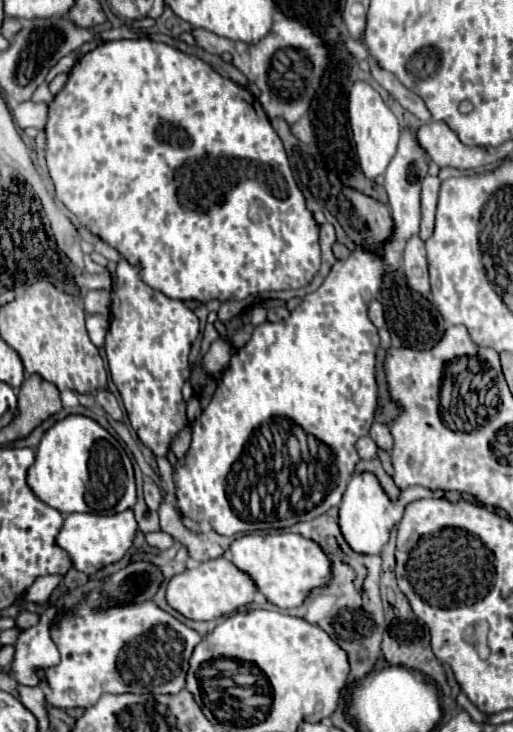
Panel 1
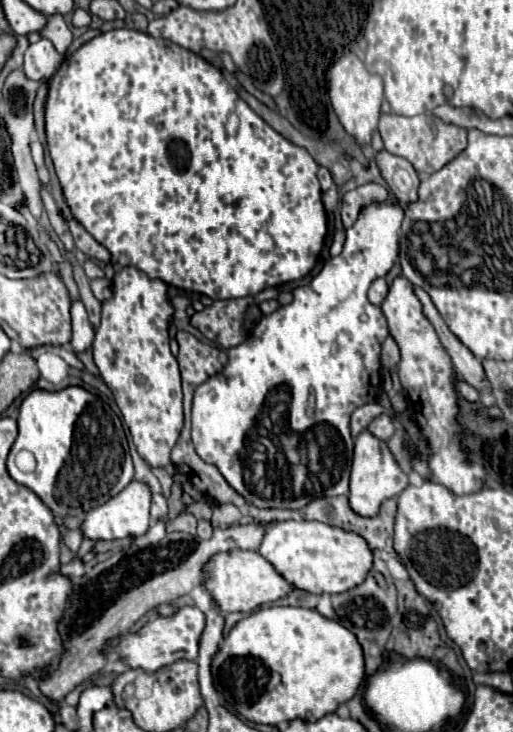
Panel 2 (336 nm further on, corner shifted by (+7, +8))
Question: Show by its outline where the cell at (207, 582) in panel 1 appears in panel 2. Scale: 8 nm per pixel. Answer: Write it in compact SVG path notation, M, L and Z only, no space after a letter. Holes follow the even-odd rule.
M231 550L211 558L205 566L205 584L223 612L253 612L255 608L289 596L291 584L255 550Z

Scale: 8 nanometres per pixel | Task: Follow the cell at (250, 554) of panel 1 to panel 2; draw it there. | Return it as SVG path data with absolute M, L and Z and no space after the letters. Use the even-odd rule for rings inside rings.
M309 520L275 522L265 532L265 538L259 546L259 552L277 568L277 572L291 586L305 590L305 592L311 592L311 594L337 594L337 592L351 590L351 588L363 584L365 576L373 568L373 552L363 536L359 536L357 532L351 532L351 530L343 530L343 528L325 524L325 522L317 522L317 520L311 520L311 522Z

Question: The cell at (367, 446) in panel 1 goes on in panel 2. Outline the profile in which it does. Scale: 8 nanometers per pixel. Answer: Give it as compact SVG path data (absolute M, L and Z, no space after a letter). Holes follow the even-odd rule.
M381 414L367 426L367 430L373 432L379 440L389 440L395 432L395 424L393 424L393 418L389 414Z

